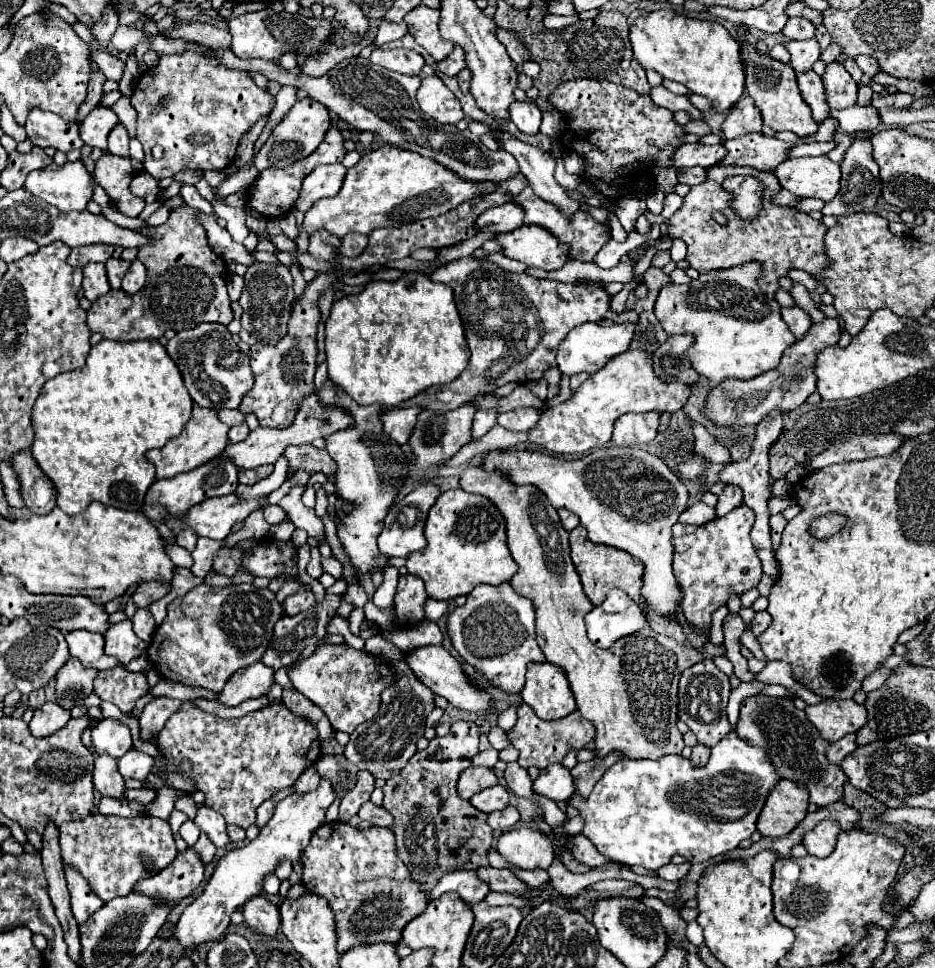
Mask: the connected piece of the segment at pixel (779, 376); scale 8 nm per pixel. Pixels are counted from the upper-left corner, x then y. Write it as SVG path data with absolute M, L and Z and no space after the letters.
M824 319L822 323L810 327L810 331L796 341L792 347L784 351L780 365L764 375L752 379L724 379L722 383L714 385L704 403L704 415L716 425L718 429L742 429L750 425L758 425L764 415L770 411L780 411L782 415L800 407L808 395L816 391L816 375L814 375L814 361L816 353L826 345L834 345L840 339L840 325L836 319Z

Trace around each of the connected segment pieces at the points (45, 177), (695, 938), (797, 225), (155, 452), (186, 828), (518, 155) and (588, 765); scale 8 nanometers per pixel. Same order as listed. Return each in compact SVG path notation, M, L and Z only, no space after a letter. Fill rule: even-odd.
M68 161L62 167L48 165L40 171L32 171L26 177L24 189L64 213L86 209L86 203L92 197L90 173L82 161Z
M696 920L688 923L686 936L688 940L696 946L700 946L704 943L703 929Z
M710 167L708 175L702 183L690 187L688 195L684 197L682 207L670 217L670 227L668 235L670 237L680 237L688 245L686 261L700 273L710 271L710 269L724 269L724 267L736 267L746 261L760 261L764 265L764 275L760 279L760 289L765 295L774 295L780 285L778 279L788 275L792 269L802 269L810 275L820 273L822 269L828 267L830 259L824 251L824 235L826 235L826 225L822 221L812 219L808 213L802 213L794 207L778 205L774 203L774 195L780 191L780 183L774 173L770 171L752 171L752 167ZM746 174L758 178L766 191L764 191L764 209L760 211L760 217L754 223L744 223L734 215L734 211L728 207L730 195L722 189L722 181L732 175ZM716 211L726 213L728 223L720 225L712 219Z
M194 407L190 421L186 423L184 431L180 433L180 437L174 437L168 445L164 445L162 449L152 449L146 453L146 459L150 463L154 463L156 467L156 479L170 479L176 477L178 473L186 473L192 471L200 465L204 465L206 461L214 459L216 455L220 455L224 451L224 447L228 445L228 425L224 425L222 421L218 421L216 417L216 409L204 409L204 407Z
M186 821L186 823L180 827L180 835L182 835L182 839L192 847L192 845L198 841L200 829L194 825L194 821Z
M472 121L472 123L468 125L468 129L470 129L476 137L490 135L490 137L498 139L500 147L502 147L504 151L508 151L508 153L512 153L512 155L514 155L514 159L516 159L516 161L518 161L518 165L520 165L520 171L528 177L530 187L534 189L534 193L536 193L538 197L542 197L544 201L554 203L556 207L560 207L560 209L564 211L564 215L566 215L566 217L570 217L574 211L578 211L578 209L580 209L580 203L578 203L578 201L574 201L574 199L570 199L570 197L564 193L564 189L556 183L556 179L554 179L554 167L556 167L556 161L554 161L552 153L544 153L544 151L540 151L538 147L524 145L522 141L518 141L514 135L510 135L510 133L506 133L506 131L492 131L486 123L480 123L480 121Z
M614 751L612 755L606 757L596 757L592 761L582 761L572 769L572 775L576 779L576 791L580 791L580 795L588 795L592 791L592 787L596 785L596 781L604 775L604 771L614 765L620 759L620 751Z

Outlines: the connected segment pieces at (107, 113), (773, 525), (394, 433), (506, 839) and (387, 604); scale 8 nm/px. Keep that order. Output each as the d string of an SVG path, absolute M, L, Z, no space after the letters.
M96 105L86 119L80 123L80 137L86 145L90 147L98 147L102 151L108 151L107 139L108 133L112 131L112 127L118 125L118 117L110 107L102 107Z
M772 515L770 517L770 529L772 529L772 551L776 553L778 551L778 547L780 547L780 535L782 535L782 531L784 531L784 525L786 525L788 521L782 517L782 515Z
M408 407L408 409L390 409L380 415L384 433L394 439L396 443L404 445L408 441L408 435L412 433L412 427L416 425L416 415L420 413L420 407Z
M516 827L502 833L496 849L510 865L522 871L532 871L536 867L546 869L554 859L550 839L532 827Z
M386 567L384 569L384 579L380 583L380 587L376 587L374 595L372 595L372 603L380 609L390 609L394 603L394 593L396 593L396 585L398 585L398 569L396 567Z

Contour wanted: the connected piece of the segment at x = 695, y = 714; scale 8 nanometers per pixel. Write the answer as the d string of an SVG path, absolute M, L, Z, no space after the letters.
M712 661L696 663L682 673L678 683L678 719L690 727L698 743L714 747L730 731L730 723L726 717L728 695L730 695L728 675L716 669Z

